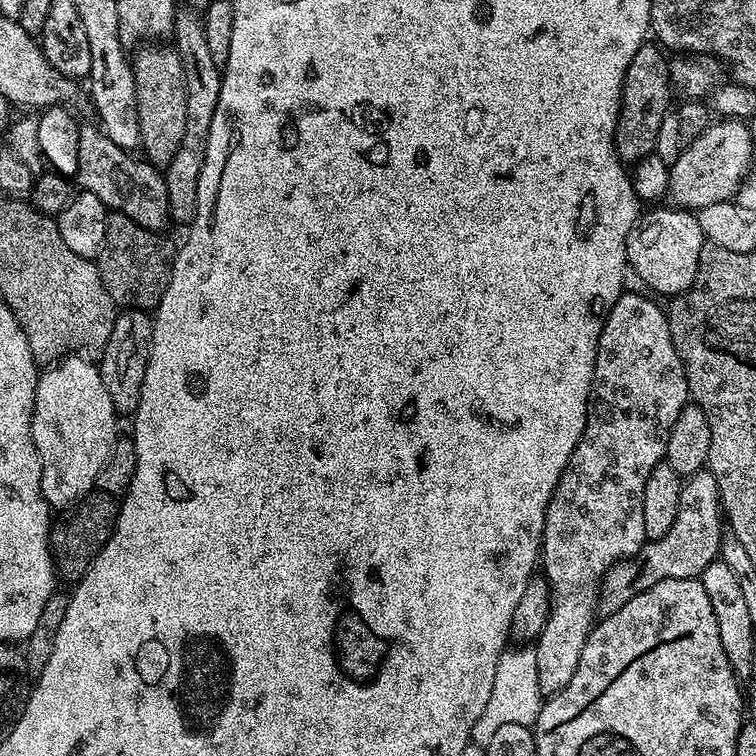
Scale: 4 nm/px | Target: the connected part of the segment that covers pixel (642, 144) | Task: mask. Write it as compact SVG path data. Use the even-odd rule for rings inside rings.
M644 43L638 54L630 58L630 66L624 75L624 85L620 91L620 109L616 113L615 137L616 155L628 166L637 164L642 158L655 153L658 126L662 126L662 118L673 107L674 89L668 78L670 60L663 54L665 55L655 43Z

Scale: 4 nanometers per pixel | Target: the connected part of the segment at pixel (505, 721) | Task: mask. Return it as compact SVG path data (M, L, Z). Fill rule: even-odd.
M535 647L505 648L498 658L498 670L494 670L494 687L490 690L490 702L486 702L486 710L482 710L482 718L474 722L471 743L486 746L502 726L532 728L540 713L541 703L542 693L538 686L538 654Z

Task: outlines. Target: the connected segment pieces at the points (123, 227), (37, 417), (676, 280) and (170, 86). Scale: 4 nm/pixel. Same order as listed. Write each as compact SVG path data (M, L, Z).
M119 214L109 215L106 222L106 238L102 238L100 255L94 263L98 266L104 289L121 309L139 308L155 310L166 294L166 286L172 277L174 244L167 240L167 235L151 232L138 222Z
M69 354L45 367L36 378L36 393L32 407L32 437L42 462L42 494L49 509L52 510L63 510L96 488L98 474L118 439L118 413L114 402L110 402L110 394L106 394L106 382L102 382L99 367L93 361L91 364L90 361L83 360L84 358L80 354Z
M675 206L660 208L643 217L626 238L628 263L638 270L646 289L661 292L665 298L682 294L698 274L698 258L705 244L702 226L698 226L696 212Z
M144 46L137 56L131 57L138 110L140 148L148 163L167 166L182 146L182 134L186 134L186 74L182 70L182 58L175 47Z

